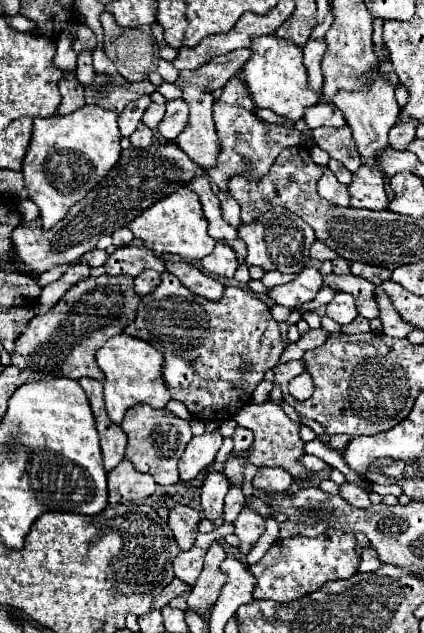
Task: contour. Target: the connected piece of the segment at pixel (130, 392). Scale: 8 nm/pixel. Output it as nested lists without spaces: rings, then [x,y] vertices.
[[[119,333],[111,337],[95,355],[99,369],[105,373],[105,407],[107,415],[113,423],[121,423],[123,415],[129,407],[137,403],[147,403],[155,409],[163,409],[169,401],[169,389],[163,381],[163,355],[153,349],[153,345],[147,345],[143,339],[135,339],[127,333]]]

